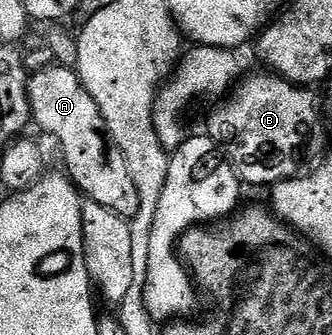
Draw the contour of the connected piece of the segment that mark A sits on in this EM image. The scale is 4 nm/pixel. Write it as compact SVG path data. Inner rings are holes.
M50 63L47 69L29 78L26 90L30 100L30 115L33 124L58 140L66 156L66 169L74 186L85 200L101 203L116 215L131 218L140 209L140 195L136 195L136 183L124 167L122 152L113 148L104 132L102 112L78 78L73 68Z

